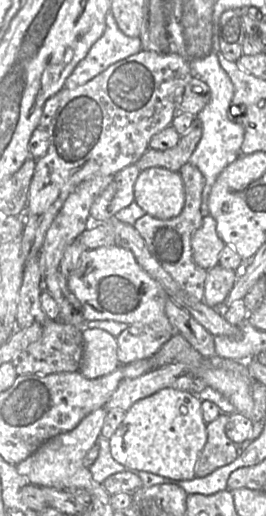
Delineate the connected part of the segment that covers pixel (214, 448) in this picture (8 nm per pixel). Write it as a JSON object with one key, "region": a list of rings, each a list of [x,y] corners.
{"region":[[[221,413],[207,424],[207,441],[197,460],[195,477],[205,477],[238,457],[237,444],[226,434],[229,418],[228,414]]]}

